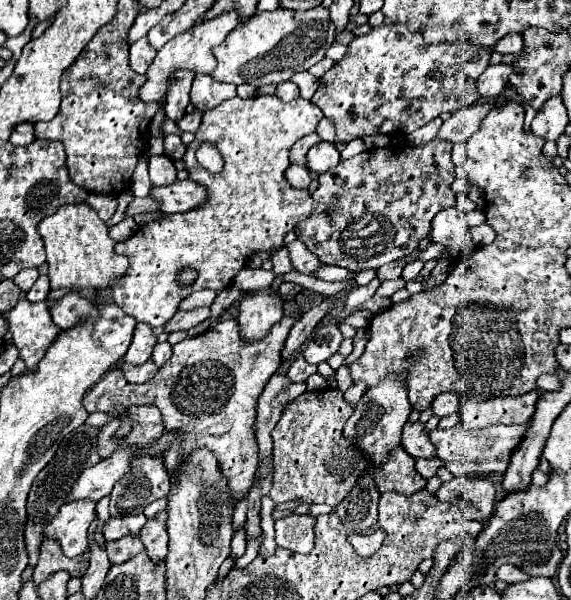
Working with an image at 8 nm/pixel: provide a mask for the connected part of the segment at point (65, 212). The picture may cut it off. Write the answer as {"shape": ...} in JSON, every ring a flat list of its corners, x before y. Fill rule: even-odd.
{"shape":[[87,202,61,206,55,214,37,224,37,232,45,244,51,288,105,288,119,280,127,270,127,258,115,254,115,242,111,240,105,222]]}

